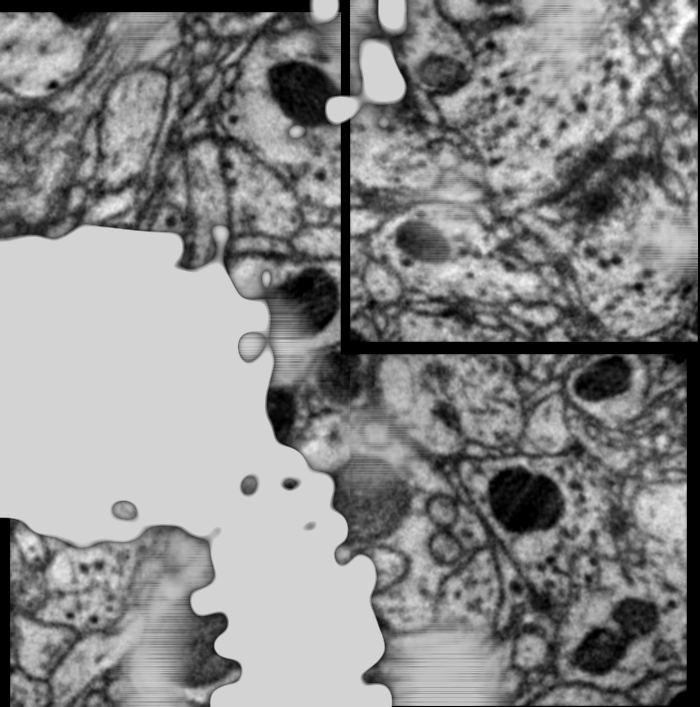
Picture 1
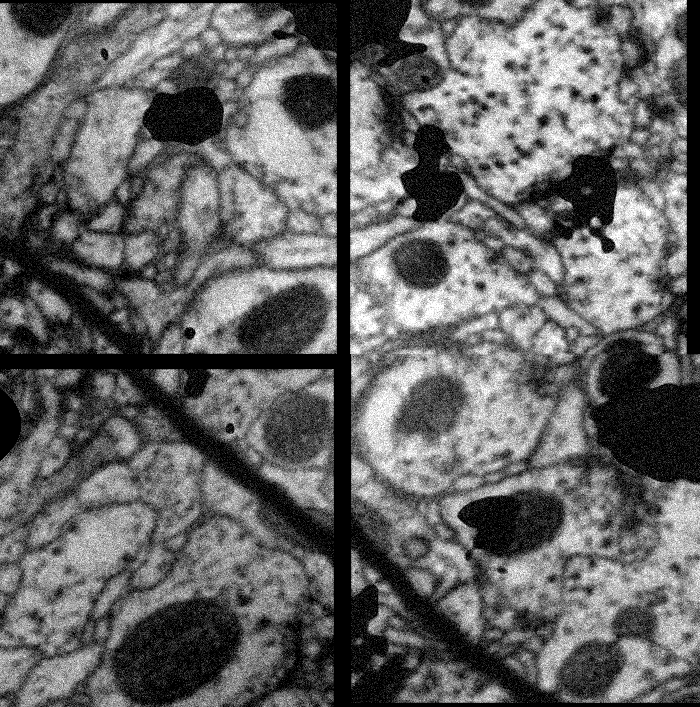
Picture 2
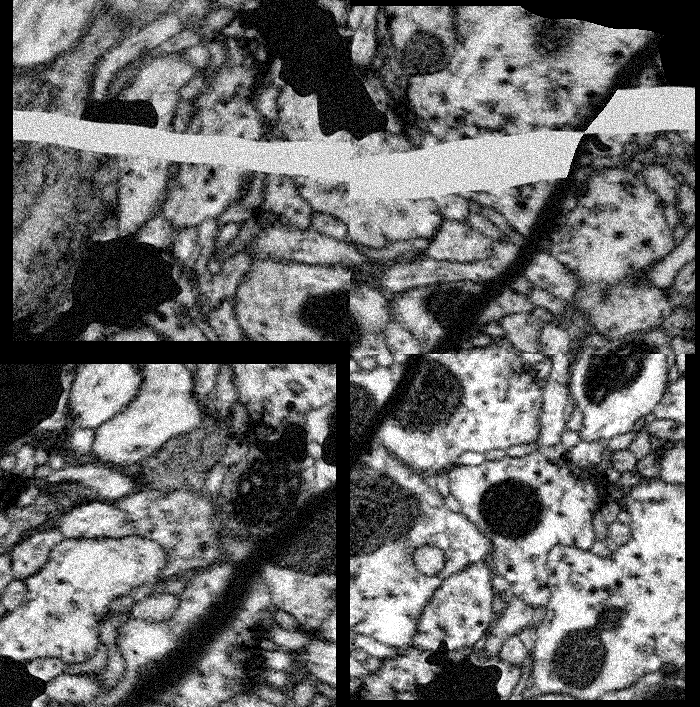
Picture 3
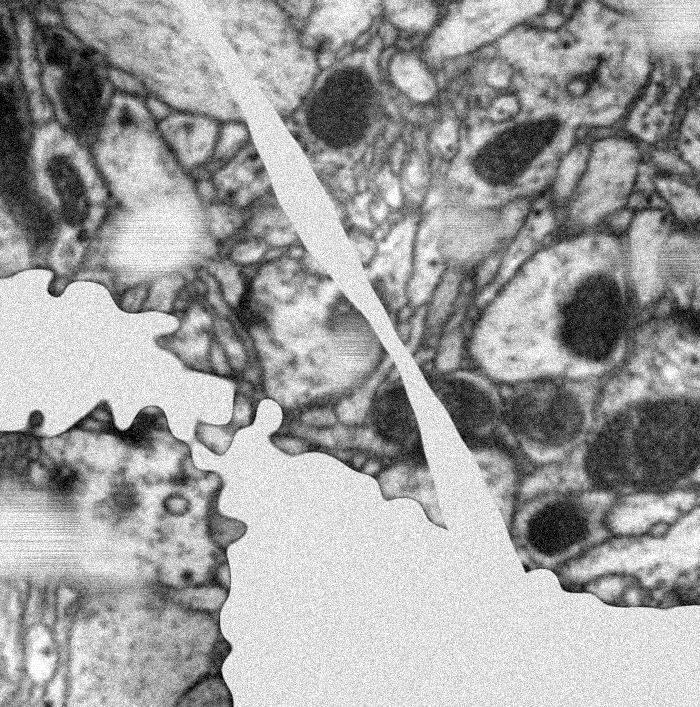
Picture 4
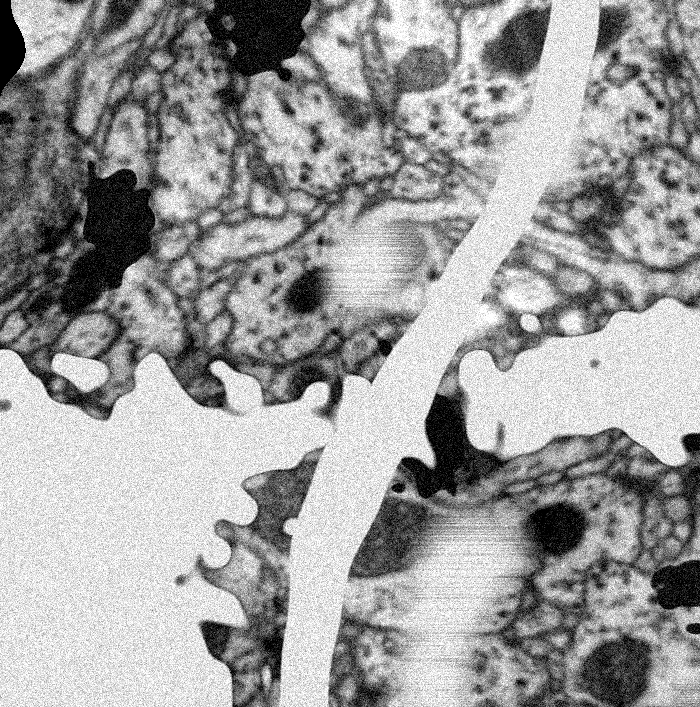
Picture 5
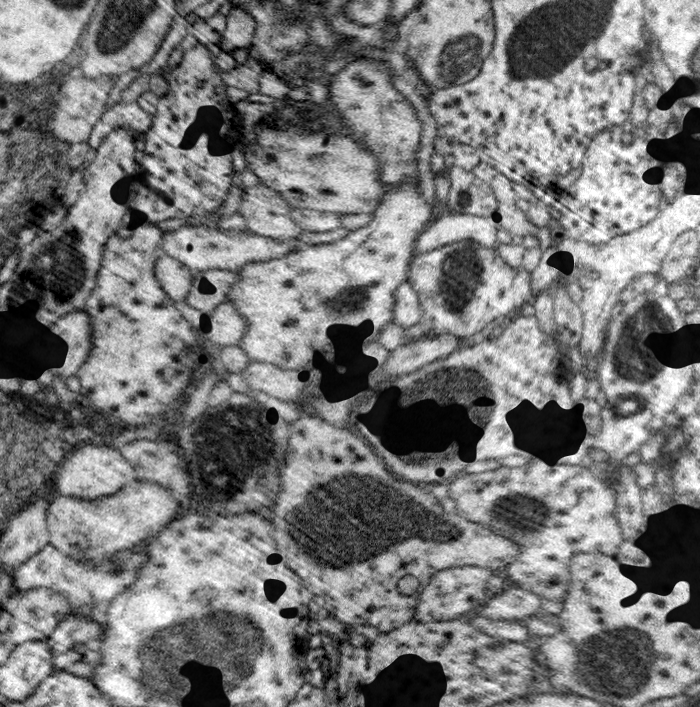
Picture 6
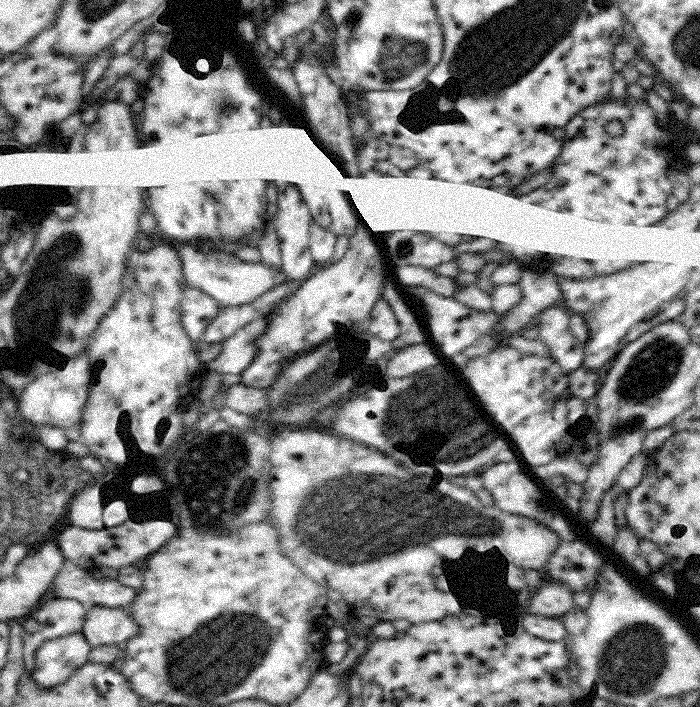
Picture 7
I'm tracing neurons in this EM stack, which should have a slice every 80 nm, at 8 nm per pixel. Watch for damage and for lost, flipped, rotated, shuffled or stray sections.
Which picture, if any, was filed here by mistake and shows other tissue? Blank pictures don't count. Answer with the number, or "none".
4

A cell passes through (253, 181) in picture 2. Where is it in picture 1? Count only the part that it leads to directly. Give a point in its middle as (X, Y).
(262, 201)

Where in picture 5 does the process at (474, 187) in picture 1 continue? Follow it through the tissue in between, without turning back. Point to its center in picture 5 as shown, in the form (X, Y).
(412, 182)

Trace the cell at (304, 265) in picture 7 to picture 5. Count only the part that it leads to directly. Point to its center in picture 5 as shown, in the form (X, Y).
(263, 200)

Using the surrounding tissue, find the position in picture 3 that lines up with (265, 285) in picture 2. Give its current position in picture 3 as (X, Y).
(304, 280)

